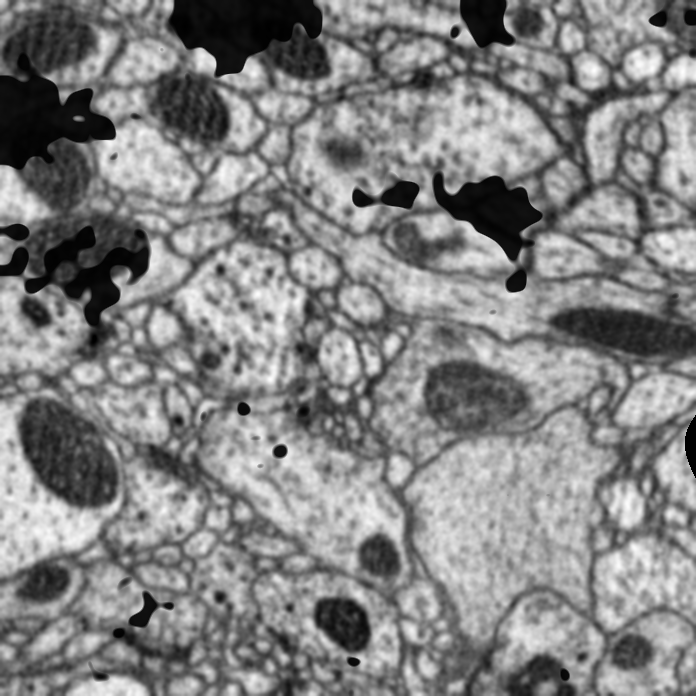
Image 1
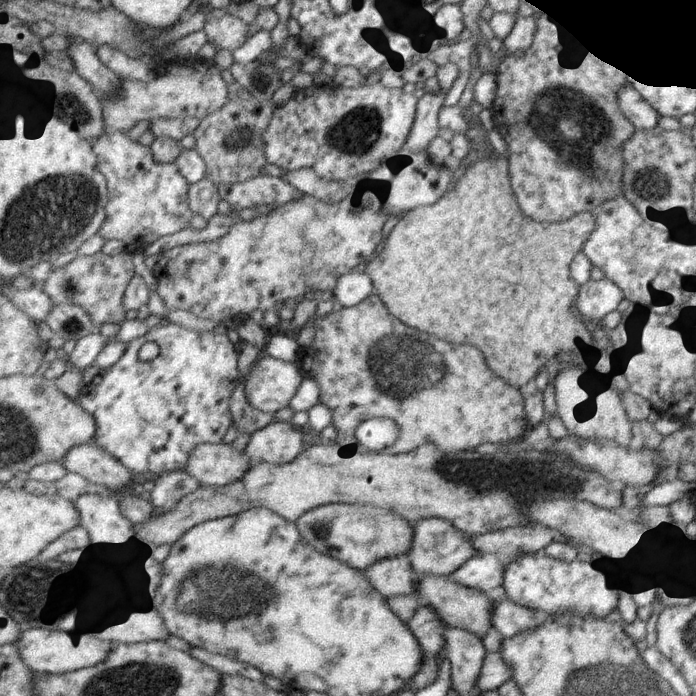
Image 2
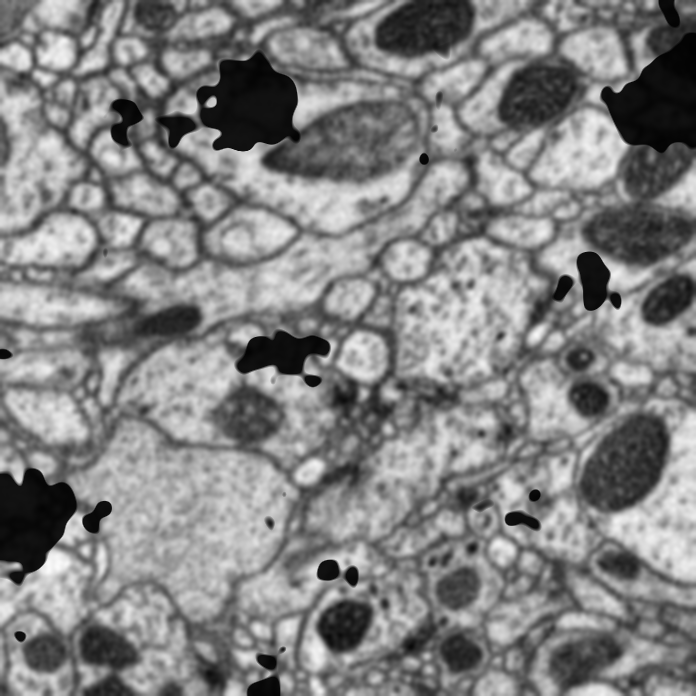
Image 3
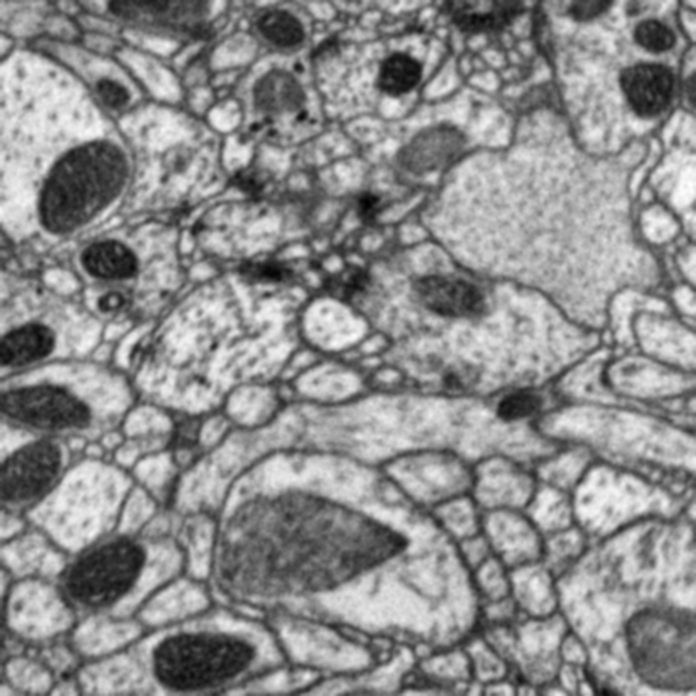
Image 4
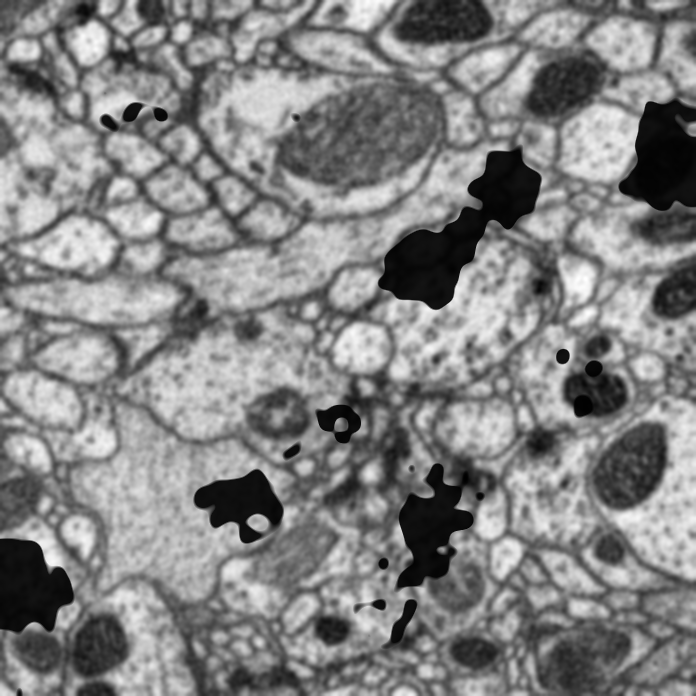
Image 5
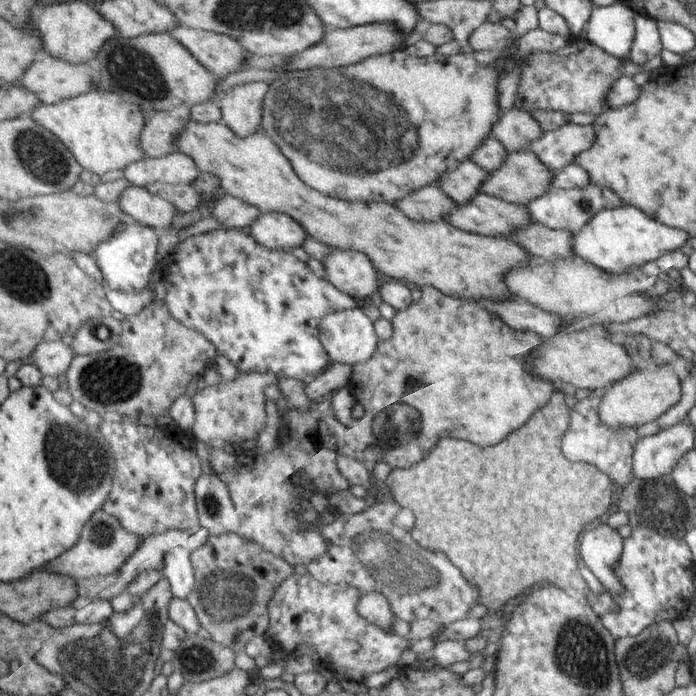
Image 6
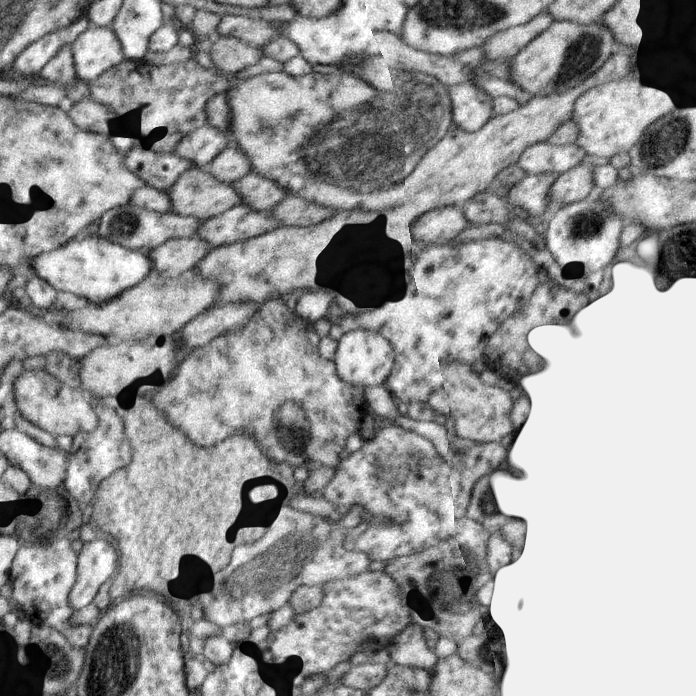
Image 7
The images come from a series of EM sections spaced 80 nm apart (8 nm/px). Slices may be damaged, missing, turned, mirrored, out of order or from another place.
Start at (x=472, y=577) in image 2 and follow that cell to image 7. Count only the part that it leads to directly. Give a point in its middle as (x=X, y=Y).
(x=129, y=225)

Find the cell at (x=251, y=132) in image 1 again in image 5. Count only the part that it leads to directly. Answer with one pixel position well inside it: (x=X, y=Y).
(x=547, y=85)

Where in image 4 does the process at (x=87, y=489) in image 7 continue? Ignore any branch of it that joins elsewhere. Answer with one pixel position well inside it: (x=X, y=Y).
(x=626, y=302)

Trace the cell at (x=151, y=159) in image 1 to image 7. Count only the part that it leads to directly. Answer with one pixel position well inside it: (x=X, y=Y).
(x=612, y=117)

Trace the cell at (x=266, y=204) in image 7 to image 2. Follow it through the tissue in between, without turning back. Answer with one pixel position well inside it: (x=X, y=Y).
(x=390, y=576)

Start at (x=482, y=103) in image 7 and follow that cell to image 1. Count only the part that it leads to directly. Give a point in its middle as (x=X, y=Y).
(x=274, y=148)

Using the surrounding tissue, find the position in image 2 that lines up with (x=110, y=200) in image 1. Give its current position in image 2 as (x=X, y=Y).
(x=10, y=481)

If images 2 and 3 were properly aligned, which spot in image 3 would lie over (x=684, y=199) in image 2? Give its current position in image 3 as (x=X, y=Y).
(x=14, y=647)

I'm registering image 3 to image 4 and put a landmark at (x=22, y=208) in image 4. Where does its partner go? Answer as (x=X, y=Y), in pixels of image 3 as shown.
(x=682, y=437)

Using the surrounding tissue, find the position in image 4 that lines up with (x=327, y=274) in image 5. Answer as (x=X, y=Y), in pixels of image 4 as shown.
(x=354, y=409)

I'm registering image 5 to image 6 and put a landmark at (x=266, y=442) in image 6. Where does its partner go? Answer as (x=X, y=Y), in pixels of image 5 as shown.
(x=443, y=451)

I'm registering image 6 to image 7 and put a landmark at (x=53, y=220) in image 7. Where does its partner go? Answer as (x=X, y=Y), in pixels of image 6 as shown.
(x=650, y=190)

